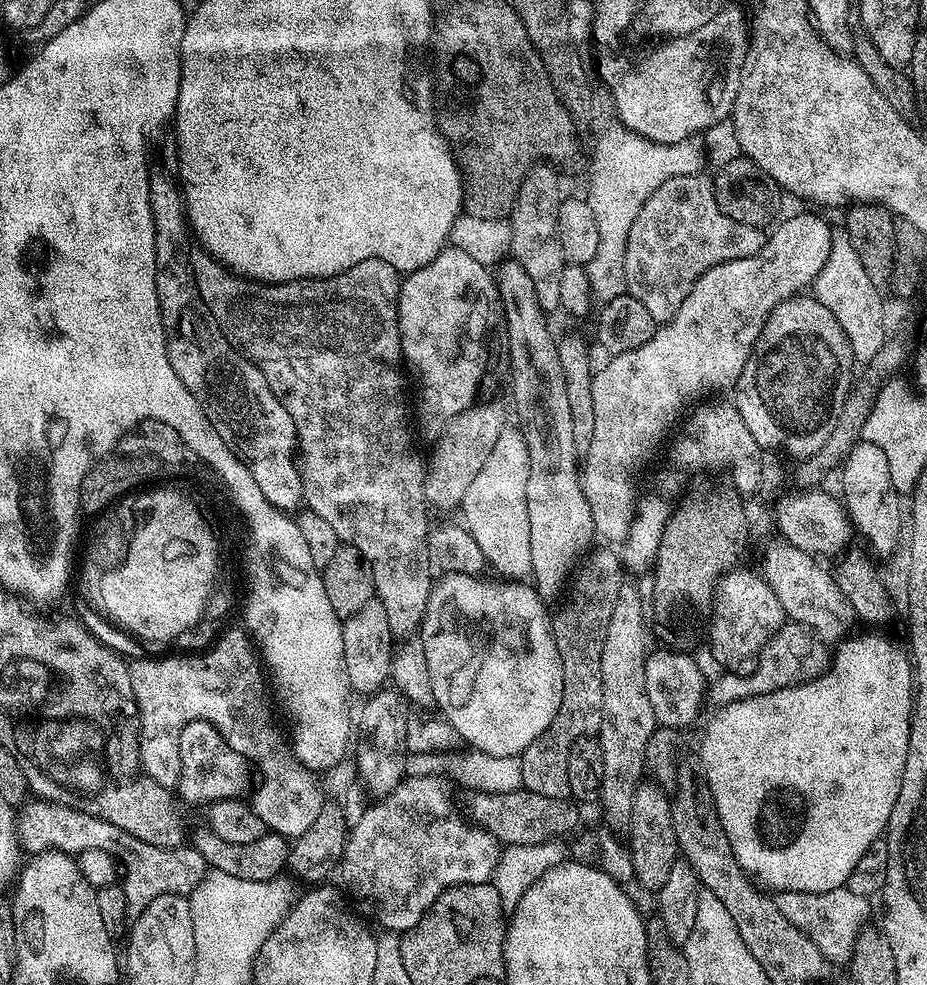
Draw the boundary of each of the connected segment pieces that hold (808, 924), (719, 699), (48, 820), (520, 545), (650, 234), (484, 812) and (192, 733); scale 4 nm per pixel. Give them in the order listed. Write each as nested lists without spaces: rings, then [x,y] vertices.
[[[846,886],[835,888],[829,892],[777,892],[774,899],[778,906],[778,911],[784,915],[794,926],[798,926],[798,930],[802,930],[802,934],[806,934],[810,938],[810,942],[814,942],[814,946],[818,946],[818,950],[822,950],[825,958],[832,961],[837,966],[844,966],[851,961],[852,951],[856,946],[856,940],[859,939],[864,932],[868,920],[868,904],[869,897],[862,894],[854,894]]]
[[[799,622],[785,623],[784,627],[780,628],[772,637],[763,652],[760,653],[760,661],[756,664],[756,669],[749,674],[749,676],[737,676],[735,674],[724,674],[724,677],[717,682],[716,685],[711,685],[710,700],[716,703],[716,706],[723,706],[725,704],[732,704],[736,700],[745,700],[748,696],[761,696],[762,694],[770,694],[776,692],[779,688],[793,688],[799,684],[808,684],[812,680],[819,679],[824,675],[830,667],[830,648],[825,641],[821,640],[819,636],[810,628],[804,627]]]
[[[32,798],[15,813],[16,843],[25,853],[50,852],[57,850],[69,854],[78,854],[82,850],[106,850],[116,857],[117,861],[128,871],[128,884],[123,885],[128,899],[128,915],[135,918],[162,894],[177,892],[180,896],[188,896],[202,882],[209,872],[208,864],[191,846],[178,848],[159,848],[150,846],[150,842],[142,842],[142,838],[134,838],[134,834],[126,834],[126,830],[118,830],[118,826],[110,826],[102,818],[94,818],[94,814],[86,814],[82,810],[74,810],[65,804],[53,800]]]
[[[512,426],[505,427],[490,454],[490,458],[486,458],[482,470],[478,470],[478,478],[474,478],[474,482],[470,482],[459,507],[459,511],[464,512],[462,523],[470,534],[474,534],[474,542],[478,542],[485,561],[491,567],[493,564],[500,571],[497,573],[503,577],[516,580],[532,575],[530,518],[526,518],[526,478],[530,478],[530,454],[526,450],[524,433]]]
[[[695,172],[670,178],[650,194],[642,210],[638,210],[634,226],[630,226],[624,263],[627,295],[638,298],[657,325],[665,324],[678,314],[706,270],[758,254],[765,239],[761,229],[734,222],[730,214],[722,211],[711,175]]]
[[[527,790],[506,793],[473,791],[468,797],[467,819],[483,832],[489,832],[504,846],[534,846],[555,841],[575,833],[581,823],[580,812],[576,809],[579,807],[571,799],[546,798],[546,794],[534,794]]]
[[[195,720],[186,726],[178,742],[180,751],[179,799],[188,804],[211,806],[218,800],[230,800],[241,795],[248,784],[250,761],[238,754],[222,738],[222,734],[205,720]]]

